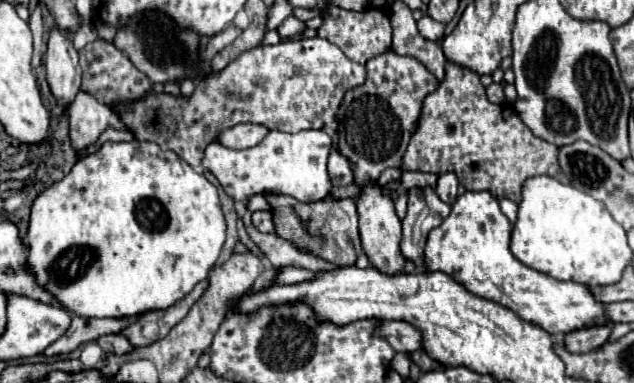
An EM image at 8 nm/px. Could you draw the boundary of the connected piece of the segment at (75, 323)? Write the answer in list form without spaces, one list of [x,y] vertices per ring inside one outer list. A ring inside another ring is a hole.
[[[138,317],[132,319],[72,319],[72,327],[52,345],[44,349],[46,357],[56,357],[56,355],[68,355],[74,351],[80,343],[88,343],[98,339],[100,335],[110,335],[110,333],[120,333],[120,327],[124,323],[134,323]]]

